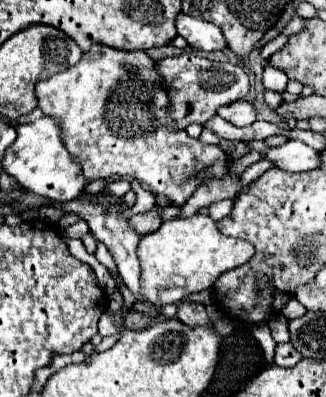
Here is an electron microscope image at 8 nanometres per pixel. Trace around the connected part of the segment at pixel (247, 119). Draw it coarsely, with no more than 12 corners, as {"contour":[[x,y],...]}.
{"contour":[[237,100],[221,108],[219,116],[233,126],[257,120],[253,104]]}

